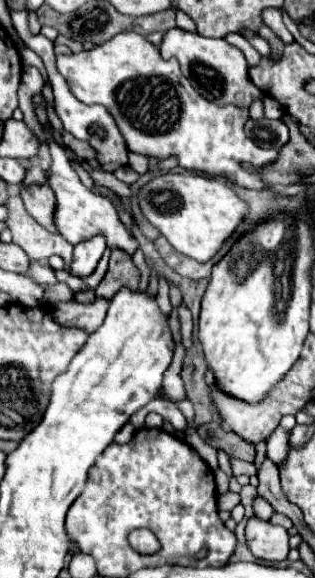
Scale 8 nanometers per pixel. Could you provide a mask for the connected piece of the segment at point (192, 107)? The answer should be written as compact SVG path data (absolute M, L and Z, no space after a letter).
M119 33L113 39L95 45L91 51L81 51L73 55L59 55L57 69L67 79L73 95L87 105L103 105L113 115L127 147L135 153L153 159L167 159L171 155L179 157L179 165L185 169L205 171L209 175L225 175L231 183L241 185L245 189L265 189L261 177L257 173L245 171L239 163L251 163L253 167L265 167L277 157L277 149L261 149L257 147L245 133L243 125L249 119L247 109L239 109L235 105L215 105L205 97L199 97L187 77L183 77L177 61L165 61L155 45L151 45L139 33Z

